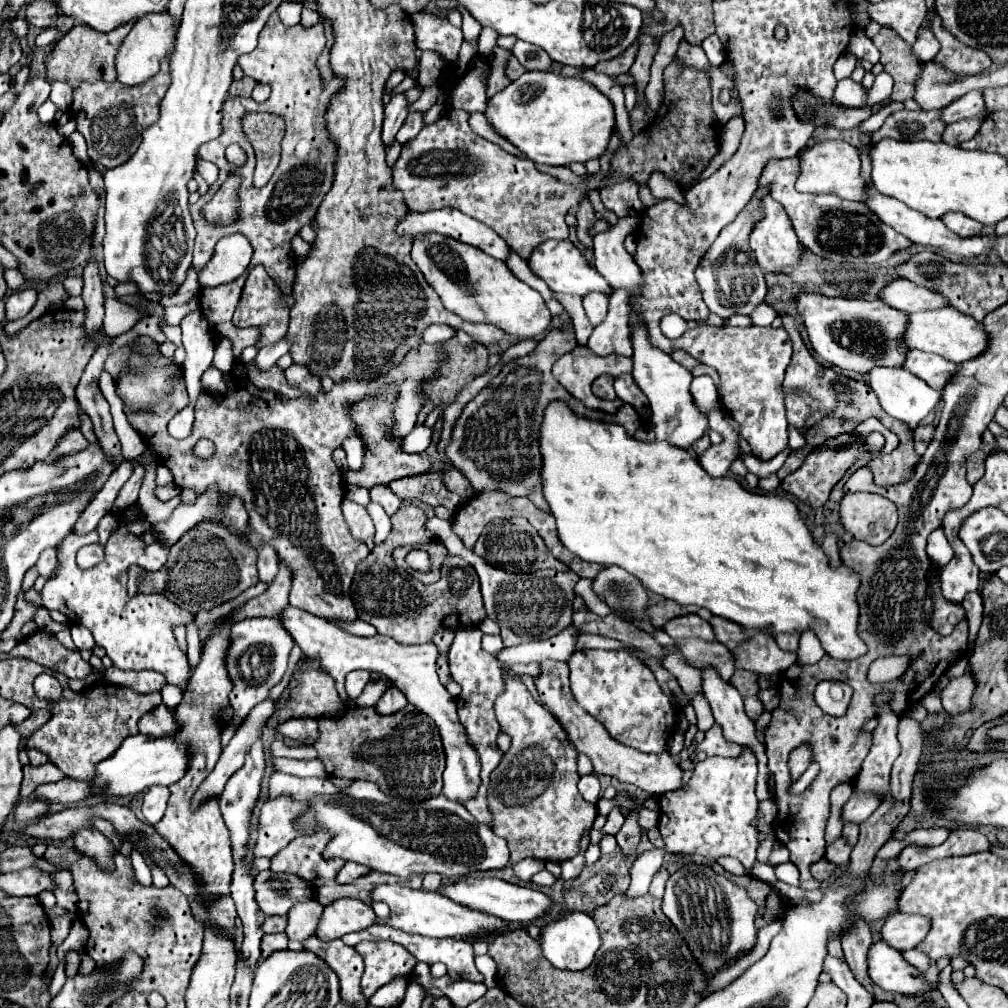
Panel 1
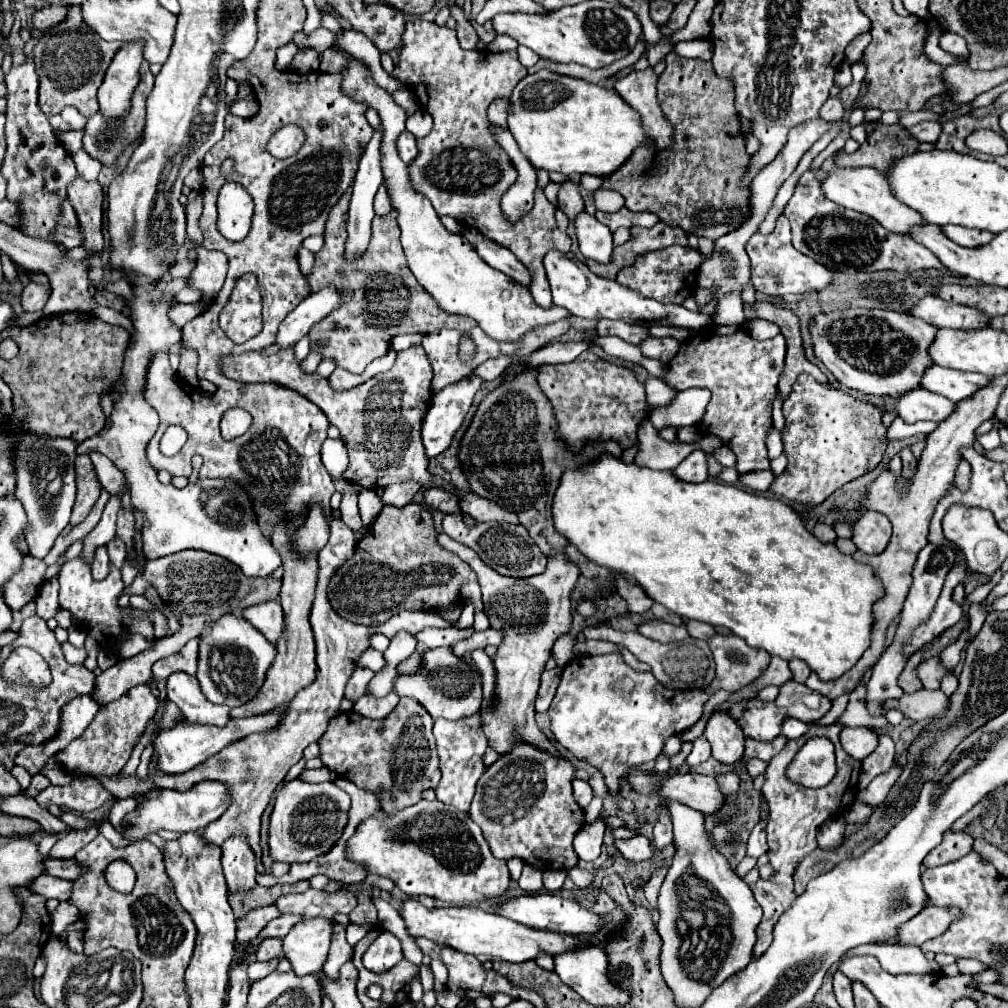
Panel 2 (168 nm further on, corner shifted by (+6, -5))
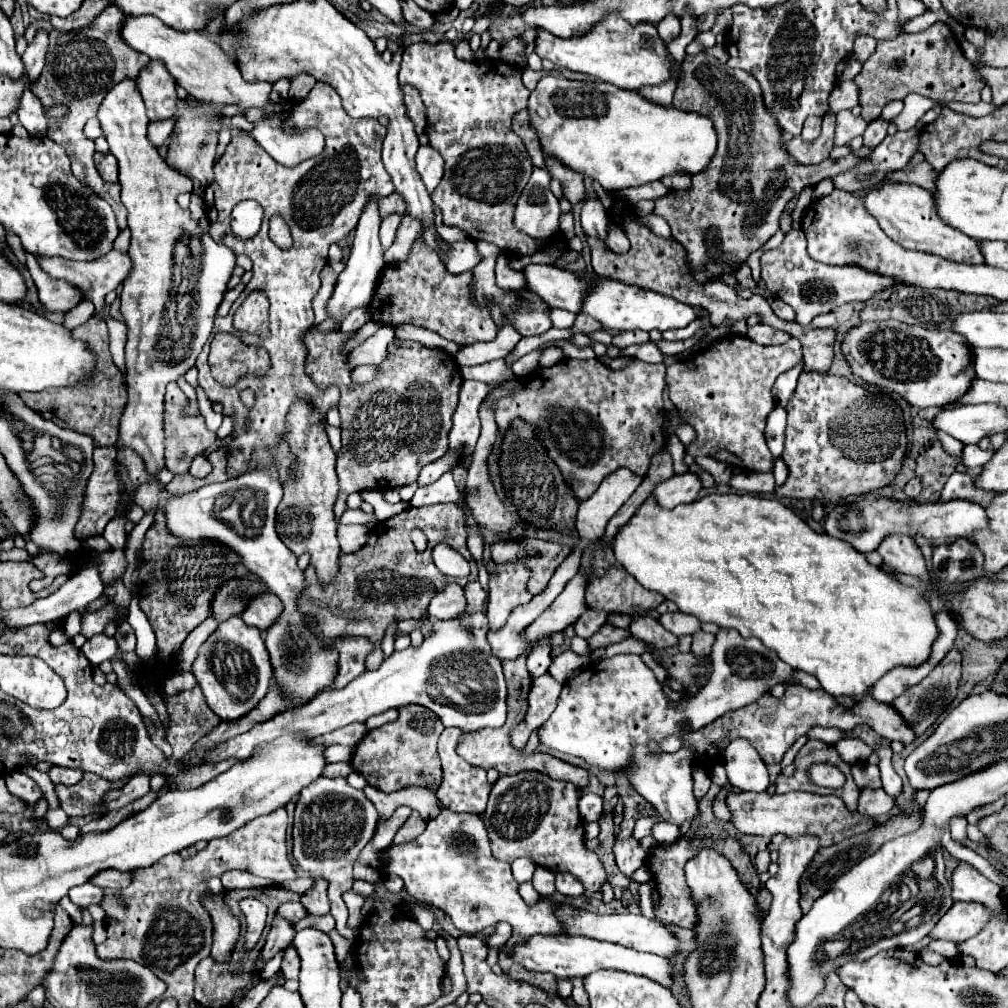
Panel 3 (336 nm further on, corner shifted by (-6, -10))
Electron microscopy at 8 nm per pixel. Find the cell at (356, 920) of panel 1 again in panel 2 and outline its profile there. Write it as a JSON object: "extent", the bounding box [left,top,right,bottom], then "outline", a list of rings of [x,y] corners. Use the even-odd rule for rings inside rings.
{"extent":[282,918,334,976],"outline":[[[326,918],[300,920],[300,922],[290,930],[290,934],[282,940],[286,958],[292,962],[292,970],[294,970],[296,974],[302,974],[302,976],[304,976],[304,974],[316,974],[316,972],[320,972],[322,966],[324,966],[324,962],[326,962],[326,954],[328,954],[332,936],[334,936],[334,922],[332,922],[332,920],[326,920]]]}

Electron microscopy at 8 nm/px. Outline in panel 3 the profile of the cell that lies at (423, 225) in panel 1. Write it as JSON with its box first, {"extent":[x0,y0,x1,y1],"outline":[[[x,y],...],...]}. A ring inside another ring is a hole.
{"extent":[524,265,586,315],"outline":[[[528,265],[524,275],[528,289],[540,295],[552,309],[558,307],[576,315],[582,311],[582,291],[586,291],[586,279],[578,279],[574,271],[550,265]]]}

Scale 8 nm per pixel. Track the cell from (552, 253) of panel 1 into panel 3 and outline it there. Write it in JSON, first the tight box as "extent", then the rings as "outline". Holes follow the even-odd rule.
{"extent":[582,273,696,331],"outline":[[[582,273],[588,277],[596,279],[594,291],[584,299],[582,313],[598,319],[604,329],[614,329],[614,331],[630,331],[630,329],[642,329],[642,331],[666,331],[666,329],[684,329],[688,327],[690,321],[696,319],[696,311],[690,305],[684,305],[676,299],[670,299],[666,295],[658,295],[654,291],[644,291],[640,287],[630,287],[620,281],[612,279],[600,279],[596,273]]]}

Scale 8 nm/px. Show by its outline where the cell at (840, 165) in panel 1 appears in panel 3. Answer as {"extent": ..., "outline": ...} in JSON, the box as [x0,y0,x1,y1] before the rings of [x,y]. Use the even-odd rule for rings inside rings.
{"extent":[864,183,984,265],"outline":[[[884,183],[880,189],[870,191],[864,197],[864,205],[868,213],[880,223],[882,231],[896,241],[898,245],[906,249],[918,249],[926,253],[940,255],[948,261],[968,263],[968,265],[980,265],[984,263],[984,255],[978,249],[978,241],[970,239],[968,235],[962,235],[958,229],[942,223],[938,219],[938,213],[934,211],[934,195],[918,185],[908,183]]]}

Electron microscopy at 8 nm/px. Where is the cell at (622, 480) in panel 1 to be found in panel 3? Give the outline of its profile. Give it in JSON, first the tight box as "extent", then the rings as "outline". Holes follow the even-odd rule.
{"extent":[612,493,938,703],"outline":[[[730,493],[730,495],[708,495],[708,497],[700,499],[700,501],[686,503],[686,505],[678,505],[678,507],[674,507],[674,511],[662,509],[662,507],[658,507],[658,505],[654,503],[654,499],[648,499],[648,501],[642,503],[642,507],[636,511],[636,515],[630,519],[630,523],[620,529],[620,533],[618,533],[618,535],[614,537],[614,541],[612,541],[612,547],[614,547],[614,555],[616,555],[618,563],[620,563],[630,575],[634,575],[640,585],[644,585],[644,587],[650,589],[650,591],[662,593],[666,599],[674,601],[682,613],[694,615],[694,617],[698,617],[702,623],[716,623],[718,627],[732,627],[732,629],[738,629],[740,635],[744,635],[744,637],[758,637],[768,649],[774,649],[774,651],[778,653],[778,657],[780,657],[782,661],[786,661],[788,665],[792,665],[794,669],[806,671],[806,673],[810,673],[810,675],[816,675],[818,681],[820,681],[820,685],[822,685],[830,695],[836,695],[836,697],[852,697],[856,703],[860,703],[860,701],[864,699],[864,695],[868,693],[868,689],[870,689],[882,675],[886,675],[886,671],[892,671],[894,667],[918,667],[918,665],[922,665],[924,661],[928,661],[928,657],[930,657],[930,653],[932,653],[934,639],[938,637],[938,627],[936,627],[936,621],[934,621],[934,613],[932,613],[932,609],[930,609],[930,601],[926,599],[926,595],[924,595],[922,591],[918,591],[916,587],[904,585],[904,583],[900,583],[898,579],[890,577],[884,569],[870,565],[862,553],[858,553],[854,547],[850,547],[850,543],[846,543],[846,541],[842,541],[842,539],[834,539],[834,537],[830,537],[830,535],[820,535],[820,533],[816,533],[816,531],[810,529],[792,509],[784,507],[784,505],[782,505],[780,501],[776,501],[776,499],[764,499],[764,497],[756,497],[756,495],[734,495],[734,493]]]}

